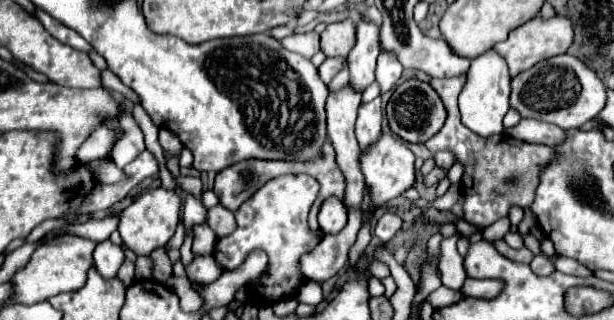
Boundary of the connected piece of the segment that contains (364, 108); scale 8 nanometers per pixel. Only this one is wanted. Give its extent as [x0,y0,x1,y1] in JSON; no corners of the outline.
[356,96,382,148]

